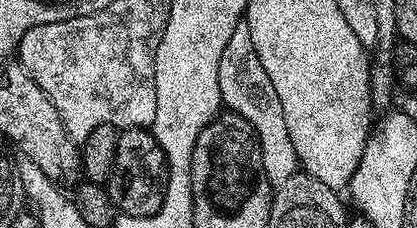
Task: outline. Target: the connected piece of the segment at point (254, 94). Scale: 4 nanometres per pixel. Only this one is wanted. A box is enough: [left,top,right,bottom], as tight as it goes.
[219,19,299,187]

